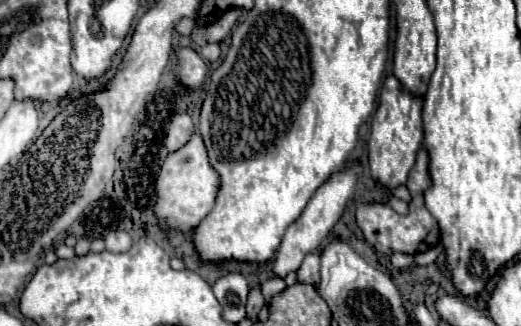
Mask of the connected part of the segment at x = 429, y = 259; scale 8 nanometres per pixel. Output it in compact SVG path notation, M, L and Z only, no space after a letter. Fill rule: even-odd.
M442 247L428 249L426 253L416 253L416 255L414 255L414 263L416 263L416 265L422 265L422 267L426 267L426 265L432 265L440 253L442 253Z

